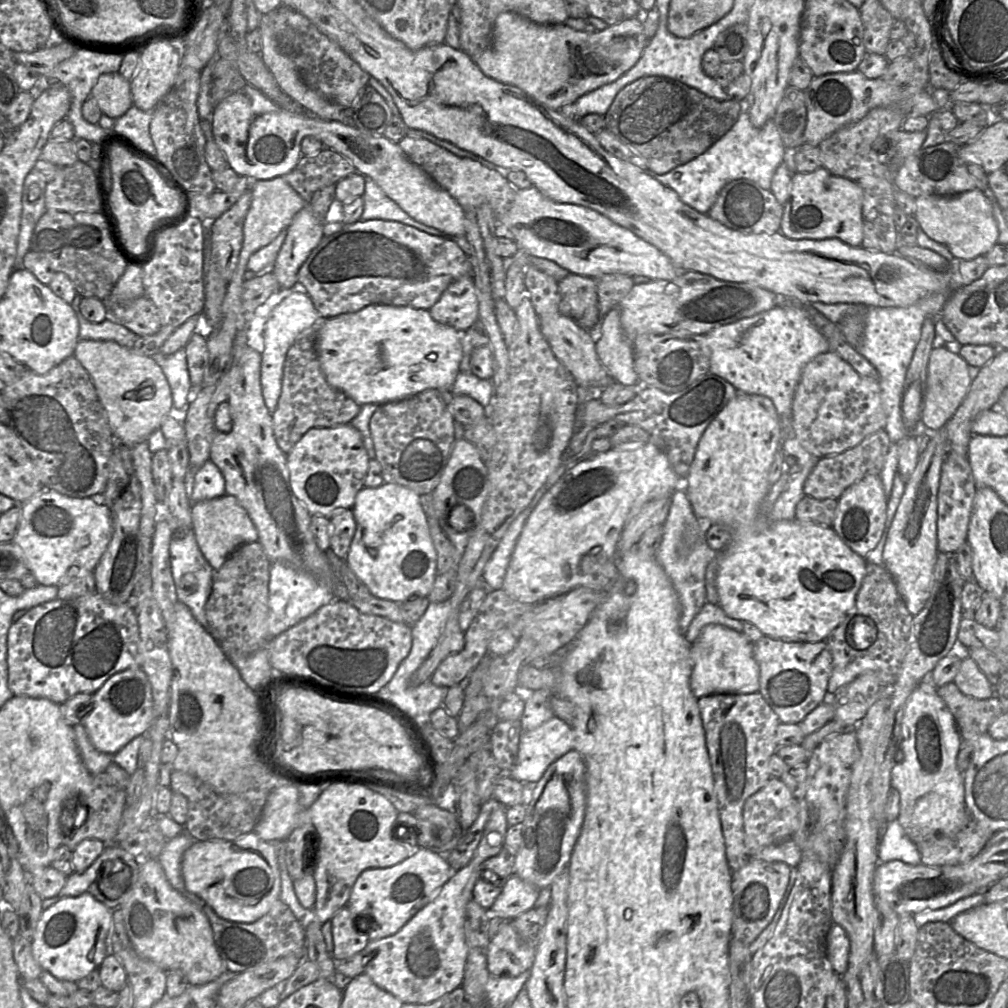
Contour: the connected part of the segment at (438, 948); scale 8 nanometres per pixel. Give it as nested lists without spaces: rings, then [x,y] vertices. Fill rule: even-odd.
[[[499,805],[487,822],[482,839],[472,860],[448,880],[435,896],[421,908],[396,934],[377,941],[369,941],[360,952],[368,956],[364,973],[382,990],[398,998],[403,1004],[429,1004],[452,990],[460,987],[464,977],[468,948],[465,939],[465,911],[467,903],[472,899],[476,882],[480,879],[481,864],[496,856],[505,844],[507,830],[507,807]]]

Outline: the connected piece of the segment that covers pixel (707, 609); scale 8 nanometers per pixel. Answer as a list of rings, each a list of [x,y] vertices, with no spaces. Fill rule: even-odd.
[[[706,603],[692,620],[686,633],[685,639],[691,645],[700,636],[702,630],[708,625],[722,625],[737,632],[743,631],[743,622],[725,614],[719,605]]]

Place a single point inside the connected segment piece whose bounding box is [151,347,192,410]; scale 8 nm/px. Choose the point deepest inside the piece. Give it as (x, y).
(174, 366)

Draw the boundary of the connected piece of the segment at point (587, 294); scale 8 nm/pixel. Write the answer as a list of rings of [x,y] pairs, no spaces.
[[[569,273],[558,282],[561,296],[560,311],[581,328],[592,331],[599,323],[596,279]]]

